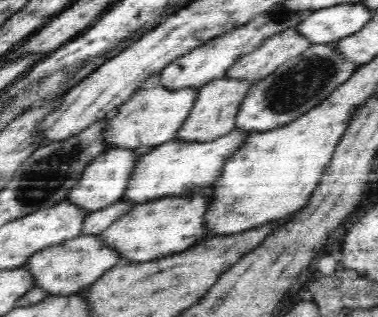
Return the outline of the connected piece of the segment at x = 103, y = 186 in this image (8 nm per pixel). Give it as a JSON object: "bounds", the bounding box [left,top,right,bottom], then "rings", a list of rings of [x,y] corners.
{"bounds":[67,149,137,212],"rings":[[[107,149],[97,159],[93,159],[82,170],[81,177],[77,183],[70,188],[67,200],[74,206],[81,207],[83,210],[94,212],[113,203],[117,203],[122,199],[122,193],[126,188],[125,179],[129,179],[131,169],[137,157],[133,149]]]}

